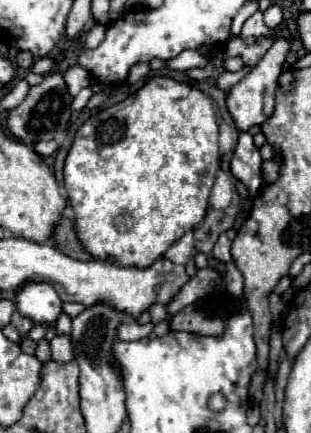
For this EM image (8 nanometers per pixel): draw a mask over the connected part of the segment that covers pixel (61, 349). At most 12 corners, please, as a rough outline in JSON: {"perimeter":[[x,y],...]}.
{"perimeter":[[55,336],[49,346],[55,362],[73,360],[69,336]]}

